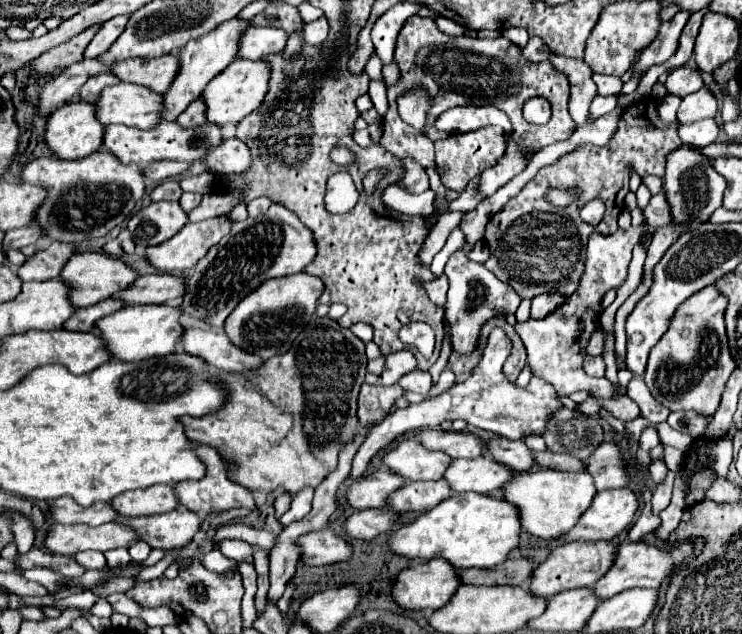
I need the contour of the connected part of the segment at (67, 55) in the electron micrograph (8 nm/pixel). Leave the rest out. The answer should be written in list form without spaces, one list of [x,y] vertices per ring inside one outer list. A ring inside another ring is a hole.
[[[91,26],[91,28],[83,30],[83,34],[77,34],[75,38],[63,42],[63,46],[57,46],[57,48],[41,54],[39,58],[35,58],[35,62],[29,62],[31,70],[37,72],[39,76],[55,76],[55,72],[59,72],[75,62],[81,62],[87,44],[93,40],[97,30],[99,30],[99,26]]]

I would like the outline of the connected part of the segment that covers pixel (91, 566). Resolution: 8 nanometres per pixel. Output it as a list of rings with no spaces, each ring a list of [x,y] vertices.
[[[95,550],[79,552],[79,554],[75,556],[75,560],[77,560],[81,566],[85,564],[87,570],[99,570],[99,568],[105,568],[105,566],[107,566],[107,564],[105,564],[105,556],[103,556],[101,552],[95,552]]]

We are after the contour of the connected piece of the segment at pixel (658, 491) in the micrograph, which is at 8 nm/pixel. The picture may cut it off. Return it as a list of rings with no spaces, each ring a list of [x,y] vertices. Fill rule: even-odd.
[[[668,471],[665,481],[660,485],[656,486],[652,492],[652,512],[655,515],[659,515],[670,503],[673,491],[673,484],[676,477],[676,473]]]

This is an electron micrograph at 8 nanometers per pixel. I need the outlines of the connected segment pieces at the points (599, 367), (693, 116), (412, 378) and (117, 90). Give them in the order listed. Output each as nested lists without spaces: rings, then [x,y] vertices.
[[[587,356],[585,362],[583,362],[583,370],[585,370],[585,374],[601,378],[601,376],[605,376],[605,362],[603,362],[603,358]]]
[[[707,88],[685,96],[677,110],[677,118],[681,124],[697,122],[701,118],[715,118],[715,114],[717,114],[717,98]]]
[[[415,370],[415,372],[409,372],[405,374],[401,380],[399,380],[399,386],[403,390],[413,390],[413,392],[429,392],[431,388],[431,376],[423,370]]]
[[[119,82],[101,92],[97,118],[109,124],[125,124],[151,130],[163,122],[163,94],[155,94],[139,84]]]

